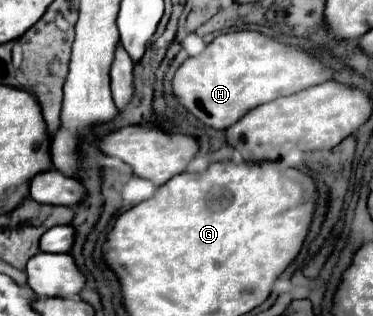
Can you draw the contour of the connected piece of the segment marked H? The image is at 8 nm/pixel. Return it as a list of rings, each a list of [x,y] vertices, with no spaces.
[[[234,31],[216,37],[200,55],[186,59],[172,77],[172,93],[202,125],[228,129],[246,111],[328,81],[332,71],[308,49],[290,47],[256,31]]]

